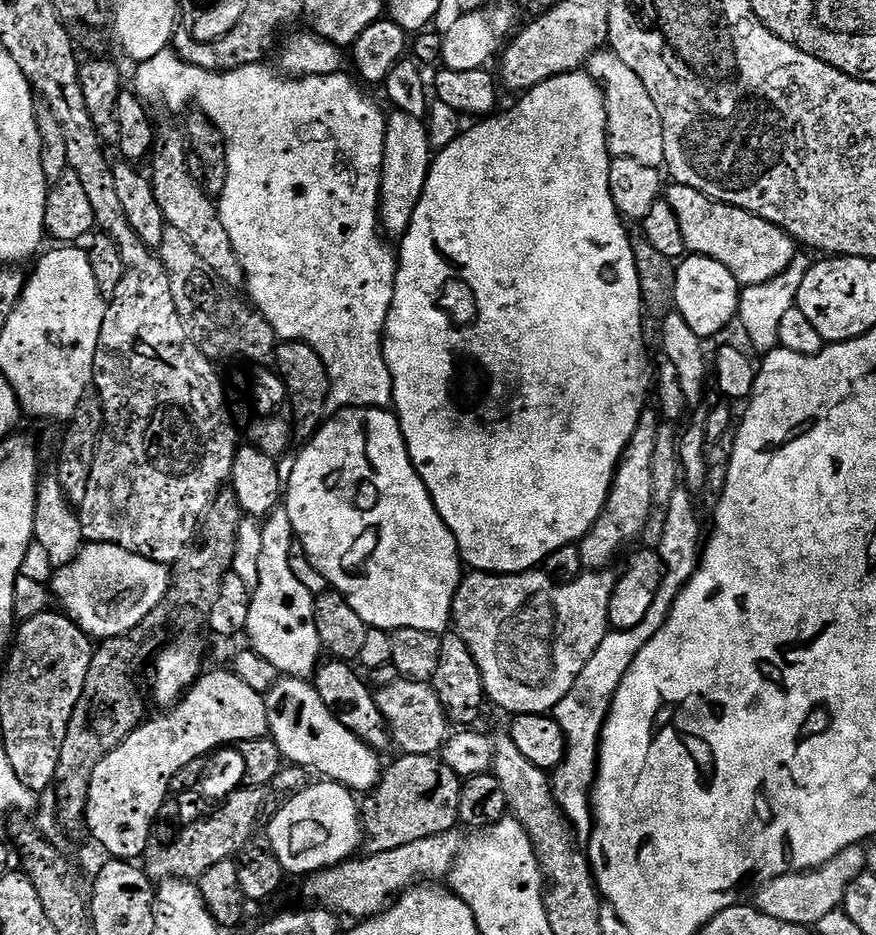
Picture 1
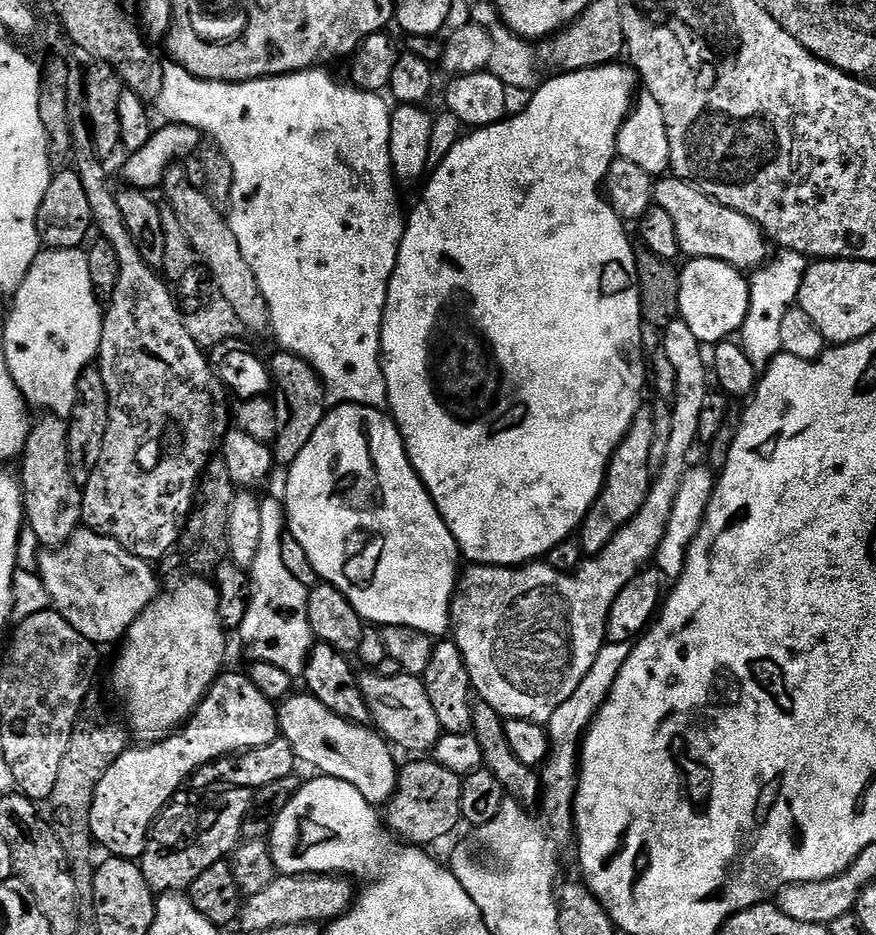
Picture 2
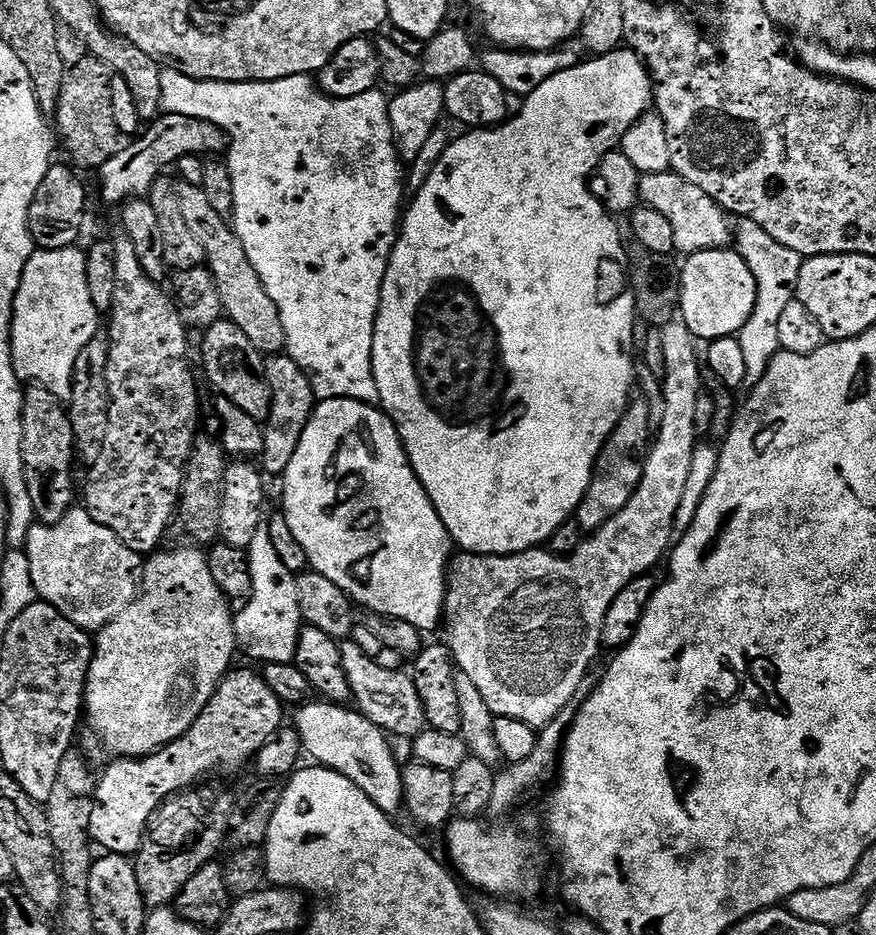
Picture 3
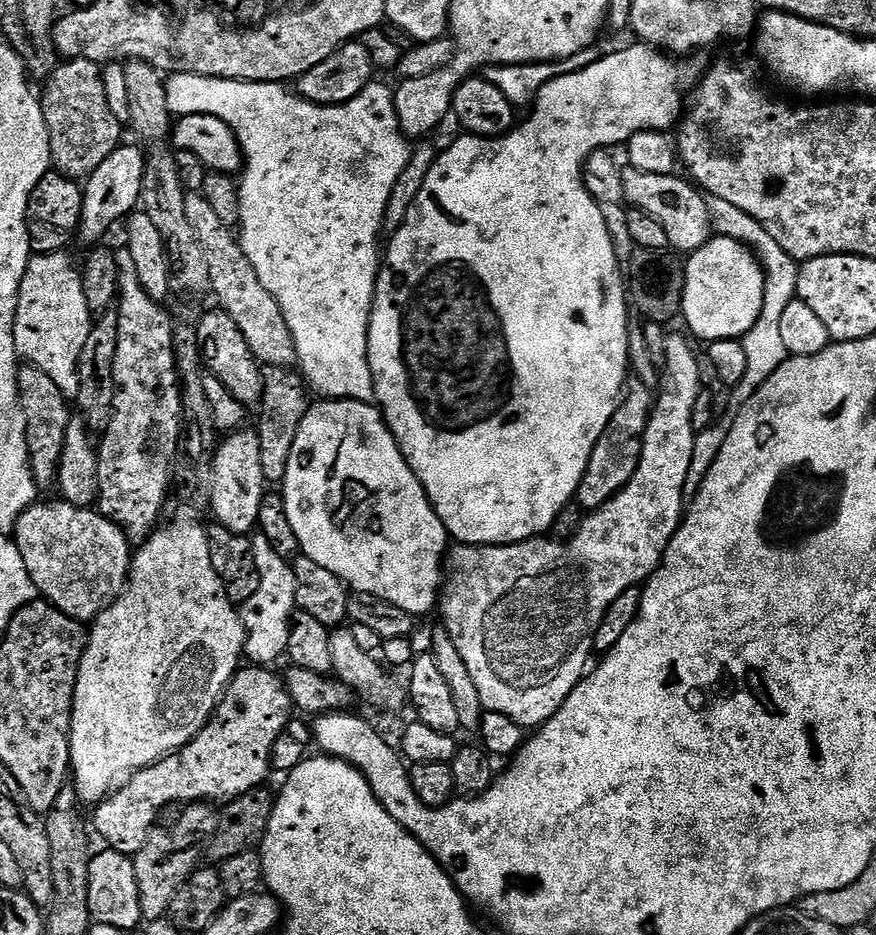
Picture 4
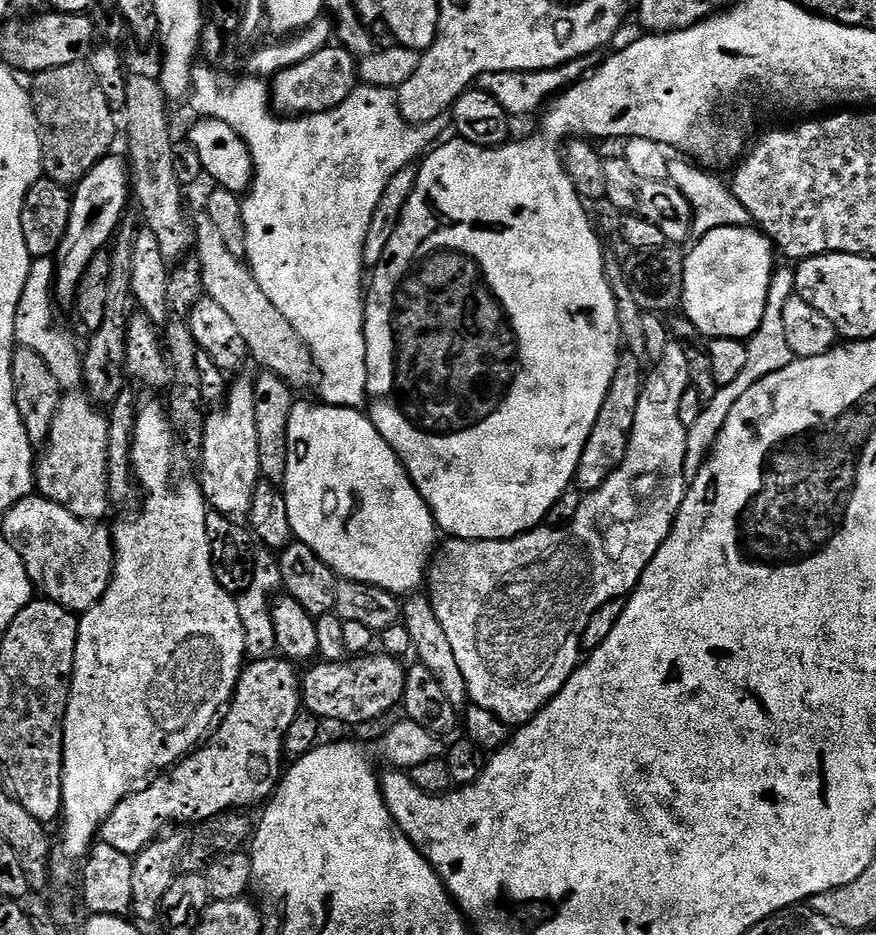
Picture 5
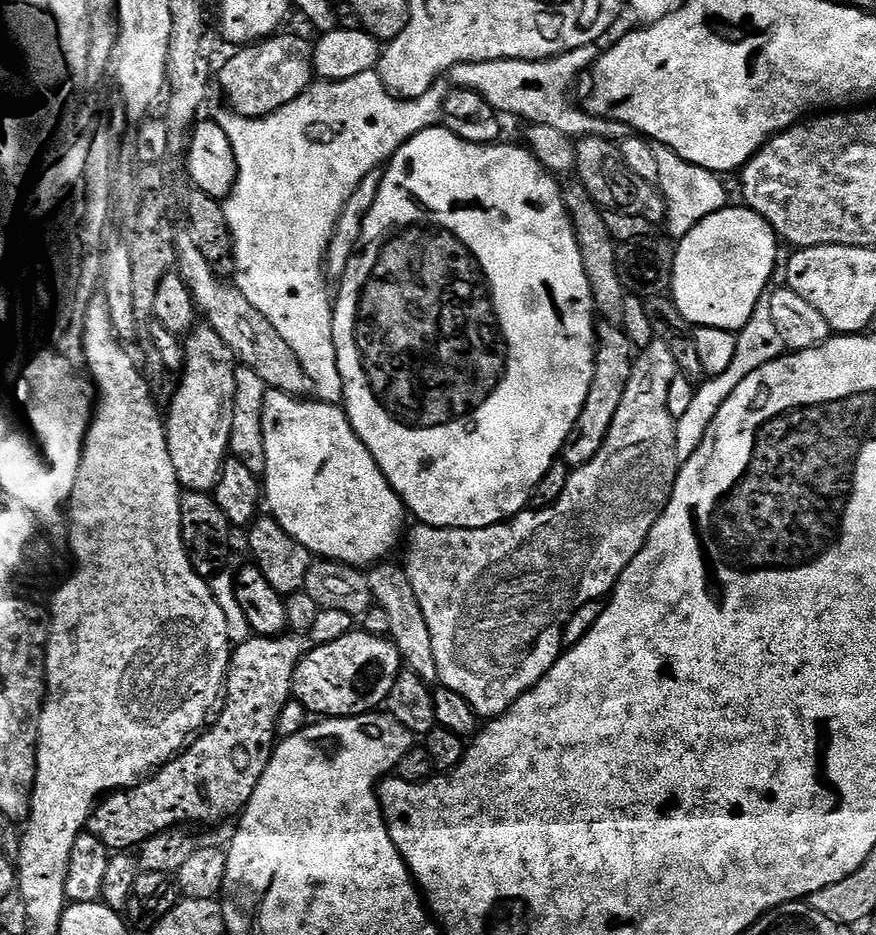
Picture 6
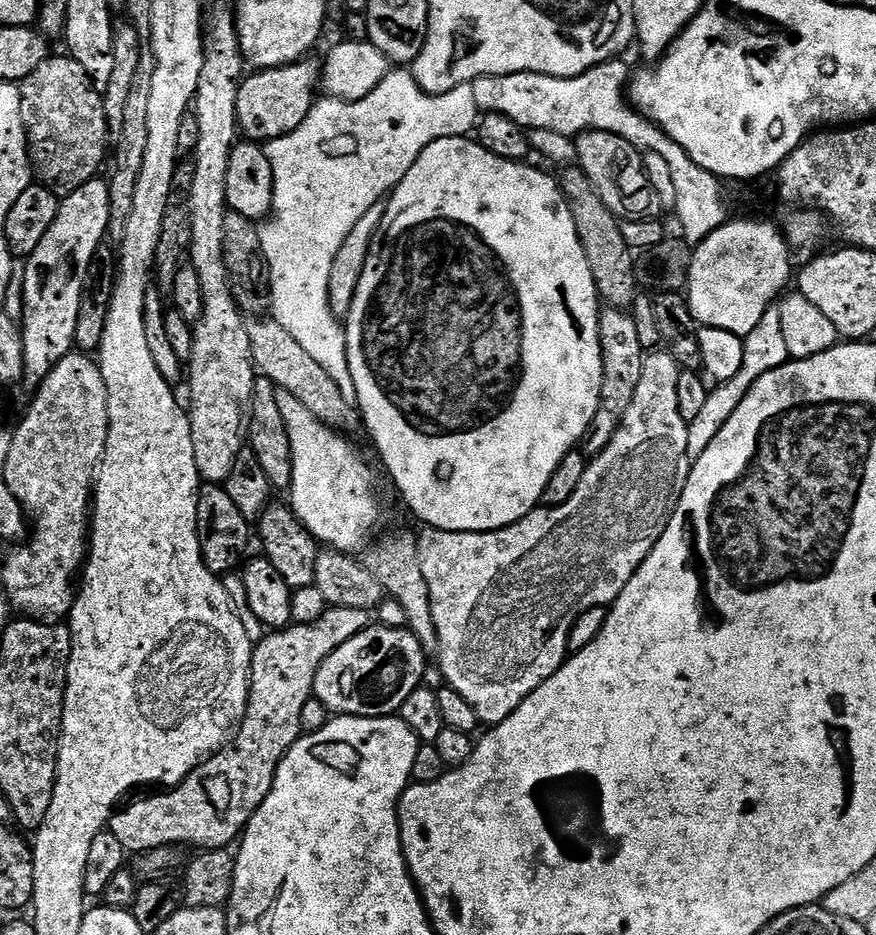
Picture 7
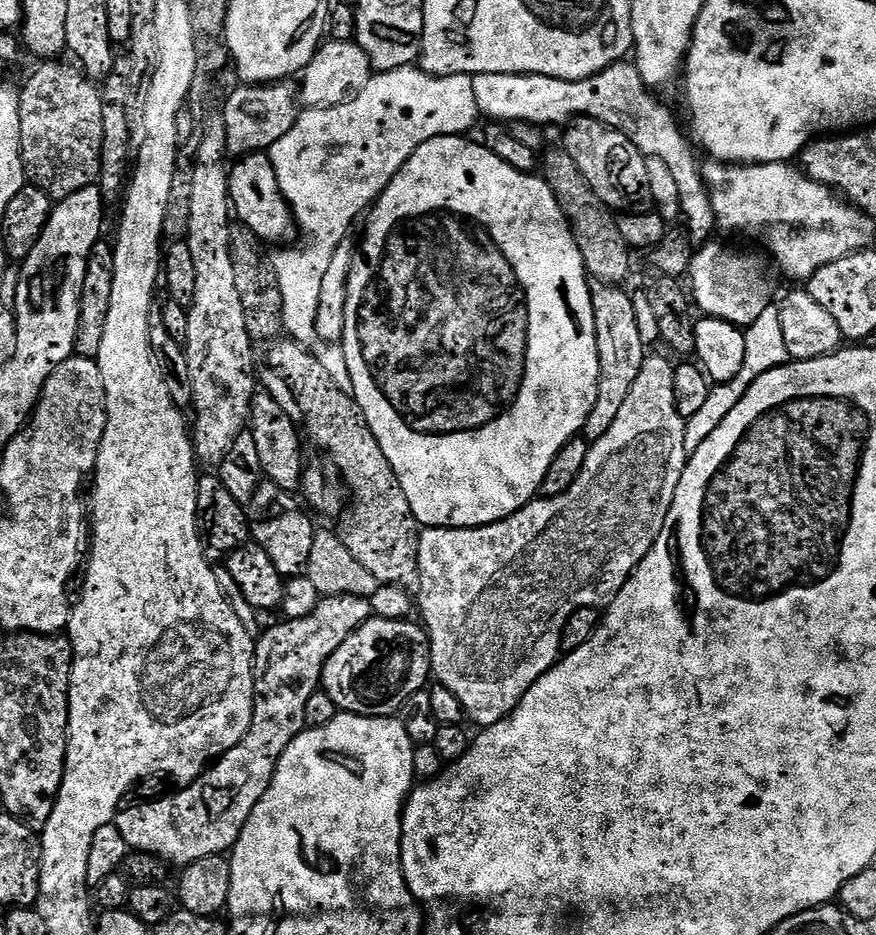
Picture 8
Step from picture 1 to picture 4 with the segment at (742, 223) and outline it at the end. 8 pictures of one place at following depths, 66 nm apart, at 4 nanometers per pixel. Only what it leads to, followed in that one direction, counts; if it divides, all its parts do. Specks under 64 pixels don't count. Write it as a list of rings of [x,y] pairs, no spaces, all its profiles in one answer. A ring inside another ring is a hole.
[[[628,166],[622,171],[622,190],[624,191],[624,204],[629,209],[642,211],[650,218],[654,218],[654,221],[666,230],[670,245],[677,253],[691,254],[698,251],[713,235],[712,215],[708,212],[705,193],[695,183],[689,182],[683,175],[681,176],[680,174],[670,176],[666,174],[646,174],[642,170]]]

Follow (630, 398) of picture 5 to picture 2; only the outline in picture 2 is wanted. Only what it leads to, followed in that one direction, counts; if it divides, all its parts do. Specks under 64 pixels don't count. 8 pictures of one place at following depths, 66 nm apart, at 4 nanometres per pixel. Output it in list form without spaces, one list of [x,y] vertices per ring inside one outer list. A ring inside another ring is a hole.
[[[641,407],[636,413],[630,430],[622,438],[622,442],[614,450],[604,475],[604,485],[594,502],[594,506],[586,514],[578,529],[580,548],[585,557],[597,556],[604,547],[638,514],[648,497],[652,486],[654,470],[650,466],[650,442],[653,441],[654,423],[651,418],[651,407]]]

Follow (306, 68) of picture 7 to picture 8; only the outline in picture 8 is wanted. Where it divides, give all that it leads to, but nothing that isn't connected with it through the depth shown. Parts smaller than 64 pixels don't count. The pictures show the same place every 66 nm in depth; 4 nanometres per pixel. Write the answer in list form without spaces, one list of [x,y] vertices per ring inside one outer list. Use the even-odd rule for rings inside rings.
[[[281,82],[278,84],[244,84],[239,86],[228,96],[224,106],[222,119],[226,130],[227,155],[232,158],[251,156],[254,152],[267,153],[286,134],[292,132],[296,119],[300,117],[302,105],[298,99],[298,88],[295,83]]]

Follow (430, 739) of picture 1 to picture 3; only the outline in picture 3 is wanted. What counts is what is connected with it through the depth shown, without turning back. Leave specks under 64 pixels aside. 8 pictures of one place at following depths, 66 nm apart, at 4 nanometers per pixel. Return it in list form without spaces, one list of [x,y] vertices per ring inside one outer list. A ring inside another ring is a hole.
[[[351,640],[341,643],[340,653],[357,711],[392,736],[396,734],[414,740],[425,731],[427,727],[425,710],[422,709],[422,700],[417,687],[414,686],[412,677],[407,671],[383,669],[374,658],[365,654],[358,644]]]

